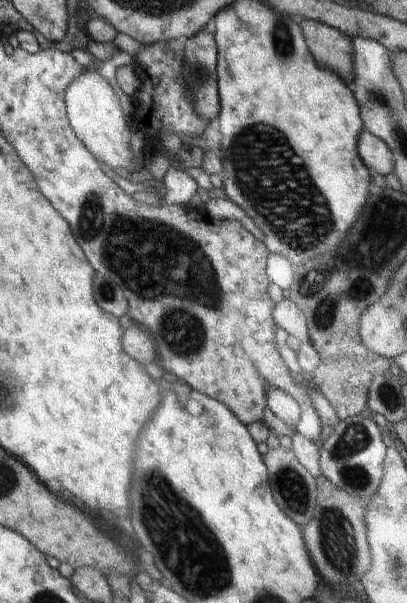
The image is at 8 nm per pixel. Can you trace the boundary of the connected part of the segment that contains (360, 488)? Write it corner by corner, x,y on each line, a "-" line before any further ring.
355,414
340,421
320,448
320,470
323,477
344,492
370,502
384,474
386,446
381,438
383,432
371,416

